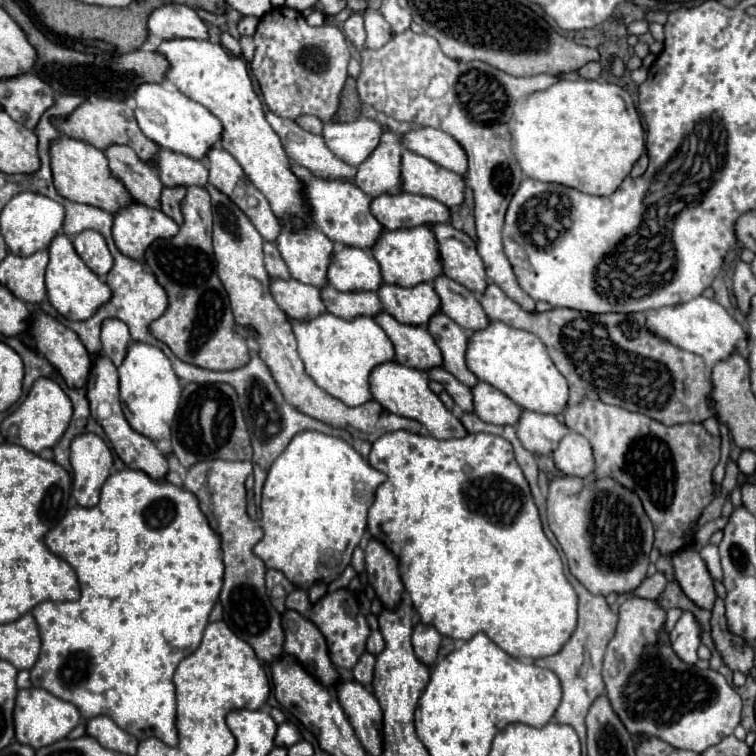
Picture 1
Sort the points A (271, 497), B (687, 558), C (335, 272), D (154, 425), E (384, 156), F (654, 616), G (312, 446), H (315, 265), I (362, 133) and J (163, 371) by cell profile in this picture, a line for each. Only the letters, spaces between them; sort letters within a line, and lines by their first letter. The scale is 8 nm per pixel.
A G
B
C
D J
E
F
H
I

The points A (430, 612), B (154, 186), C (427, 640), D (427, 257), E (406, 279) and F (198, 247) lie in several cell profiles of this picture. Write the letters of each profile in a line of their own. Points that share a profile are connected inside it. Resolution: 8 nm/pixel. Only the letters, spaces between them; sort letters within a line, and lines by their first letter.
A
B
C
D E
F

